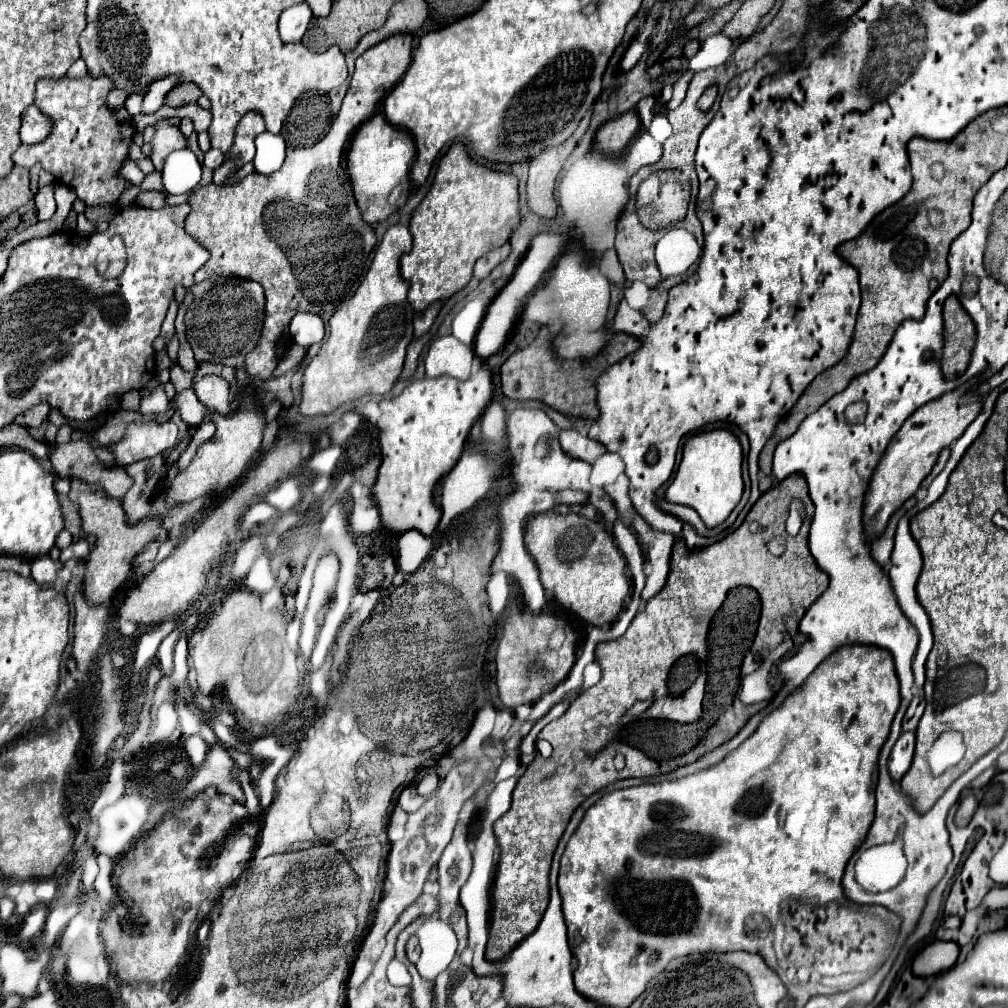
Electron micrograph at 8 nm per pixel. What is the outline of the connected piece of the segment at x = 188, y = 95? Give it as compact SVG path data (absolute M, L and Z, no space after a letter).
M182 82L180 86L172 88L166 96L166 104L168 106L184 106L188 102L196 102L202 96L202 90L198 86L194 86L192 82Z

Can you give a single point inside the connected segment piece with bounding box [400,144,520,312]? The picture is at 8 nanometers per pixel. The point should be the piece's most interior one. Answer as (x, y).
(470, 210)

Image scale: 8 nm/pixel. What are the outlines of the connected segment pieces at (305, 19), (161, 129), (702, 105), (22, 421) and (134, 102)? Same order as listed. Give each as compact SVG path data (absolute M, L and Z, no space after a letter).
M302 2L298 6L290 6L288 10L284 10L280 16L282 42L300 42L306 28L308 28L310 18L312 18L312 10L306 2Z
M166 120L156 122L154 128L156 128L156 134L154 134L154 138L152 138L154 150L152 150L152 156L150 156L150 158L152 158L154 166L156 166L156 170L162 172L168 154L174 152L174 150L186 148L186 146L188 146L188 140L186 140L186 136L184 136L178 128L170 126Z
M716 86L706 88L706 92L704 92L704 94L700 96L700 100L698 100L698 110L702 110L702 112L710 110L712 104L714 104L714 100L716 100L716 94L718 94L718 88L716 88Z
M38 404L36 412L24 412L24 414L20 414L16 418L16 424L26 426L26 428L40 428L48 420L48 414L50 414L50 406L48 404Z
M148 85L141 92L132 94L127 97L124 106L125 106L125 109L127 110L127 112L132 117L141 113L143 99L144 99L145 94L147 93L149 87L150 87L150 85Z

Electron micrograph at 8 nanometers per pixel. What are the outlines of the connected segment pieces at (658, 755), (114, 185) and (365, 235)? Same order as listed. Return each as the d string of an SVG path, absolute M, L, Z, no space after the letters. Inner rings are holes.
M792 474L788 478L800 480L800 498L806 502L806 516L802 522L802 528L796 536L790 536L784 528L786 516L788 516L788 500L770 500L770 528L760 528L758 532L750 532L748 528L748 520L744 520L744 524L734 530L732 534L728 534L724 540L714 542L706 548L698 548L698 550L690 550L686 548L686 542L674 542L672 546L672 558L670 558L670 572L668 572L668 580L664 584L664 588L650 600L646 602L644 610L638 612L638 616L634 616L630 628L626 630L626 634L618 640L612 642L602 642L596 648L596 662L602 666L602 680L580 692L576 696L576 700L570 704L568 712L550 722L546 728L542 728L542 732L538 734L538 738L548 740L554 750L550 758L542 758L540 754L536 754L534 762L526 768L526 772L518 778L518 784L514 788L512 794L512 806L510 810L494 824L494 834L498 838L500 844L500 860L498 860L498 876L494 882L494 912L492 912L492 926L490 926L490 938L488 938L488 946L486 946L486 958L488 960L500 960L504 958L522 938L526 938L528 934L532 934L536 930L536 926L542 920L542 914L548 906L548 874L550 874L550 864L552 864L552 854L558 846L560 836L564 834L572 812L594 792L598 792L600 788L608 786L610 782L622 780L622 778L646 778L646 776L658 776L662 774L660 766L662 762L668 764L668 772L676 770L678 766L684 764L692 764L694 760L698 760L700 756L704 756L706 752L712 752L714 748L718 748L720 744L728 742L732 736L736 736L736 732L762 708L766 708L768 702L762 704L752 704L748 708L748 718L736 718L730 720L730 734L720 734L718 730L708 732L706 738L696 746L696 748L686 748L686 736L674 736L674 722L680 724L690 724L696 722L702 716L702 698L704 698L704 690L706 690L706 674L698 674L694 682L680 684L680 674L672 674L674 664L678 662L680 656L688 654L688 652L706 652L708 648L708 628L710 628L710 620L712 616L720 610L722 602L726 600L726 594L732 588L738 586L750 586L758 592L760 600L762 600L762 622L766 624L764 632L764 648L758 650L750 650L744 658L744 664L740 668L740 676L744 678L746 674L754 672L760 668L760 662L766 654L766 650L774 650L782 640L784 640L784 632L786 632L786 620L792 616L792 612L806 612L806 608L828 588L828 574L824 570L818 568L814 556L808 550L808 530L810 530L810 522L812 522L812 514L814 514L814 504L808 498L808 486L802 478L802 474ZM766 536L768 540L776 538L776 536L784 536L786 538L786 552L782 556L772 556L766 548ZM636 702L648 702L648 708L638 716L638 736L636 736L636 722L632 718L626 716L626 712L636 704ZM622 756L624 758L624 766L618 770L616 766L616 758Z
M82 76L82 78L42 78L36 84L34 104L52 122L50 136L38 144L20 144L12 154L16 166L32 168L40 164L46 172L54 174L66 186L72 186L86 206L116 204L126 188L126 180L120 176L136 128L130 122L120 122L114 110L106 104L114 80L108 76Z
M402 32L402 36L390 36L390 40L376 44L374 48L358 56L350 88L328 134L314 146L288 150L282 168L276 170L274 174L270 176L250 174L232 186L208 184L194 190L194 196L190 200L192 212L186 218L186 232L194 236L210 252L210 260L194 276L196 282L202 282L210 276L232 274L260 282L266 292L266 318L262 338L258 348L250 352L250 356L246 356L246 372L250 378L256 380L272 378L278 360L292 346L288 326L296 312L314 314L334 312L338 304L344 302L356 290L356 286L360 284L362 276L370 266L370 252L376 246L376 236L374 230L362 220L362 212L354 202L350 180L342 168L342 152L352 132L372 116L376 102L392 90L392 86L410 66L412 46L414 46L412 34Z

